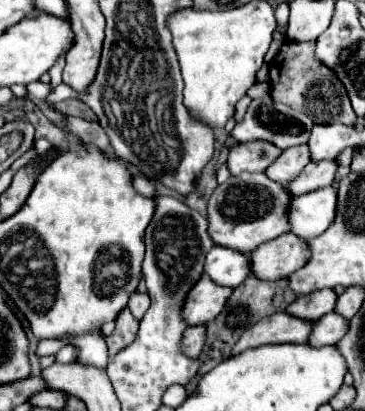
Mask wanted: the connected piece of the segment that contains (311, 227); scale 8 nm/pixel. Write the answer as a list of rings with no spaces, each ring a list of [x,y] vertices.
[[[324,187],[312,193],[298,195],[290,201],[288,207],[288,223],[290,233],[308,241],[326,231],[328,223],[332,223],[336,211],[336,189]]]

